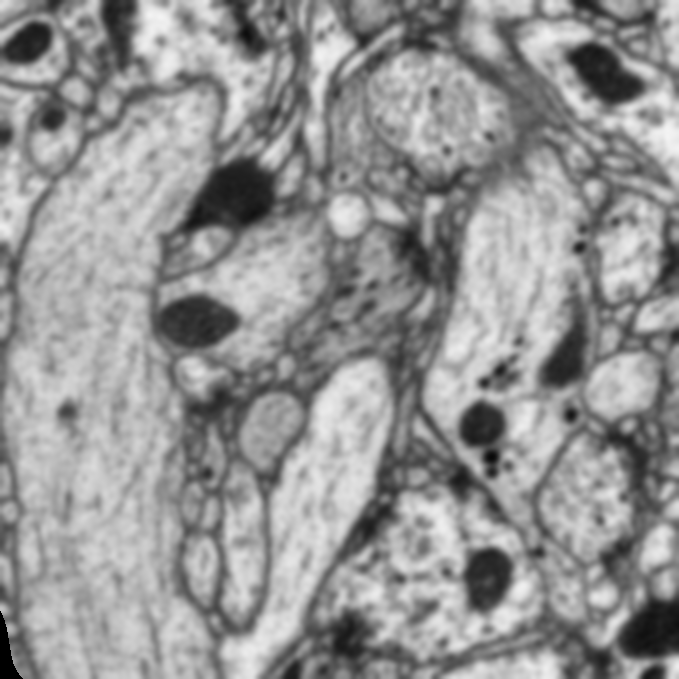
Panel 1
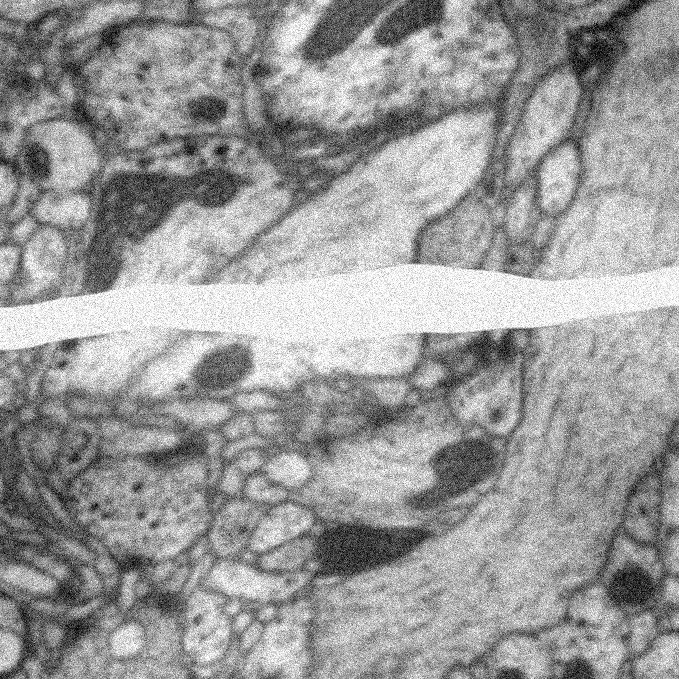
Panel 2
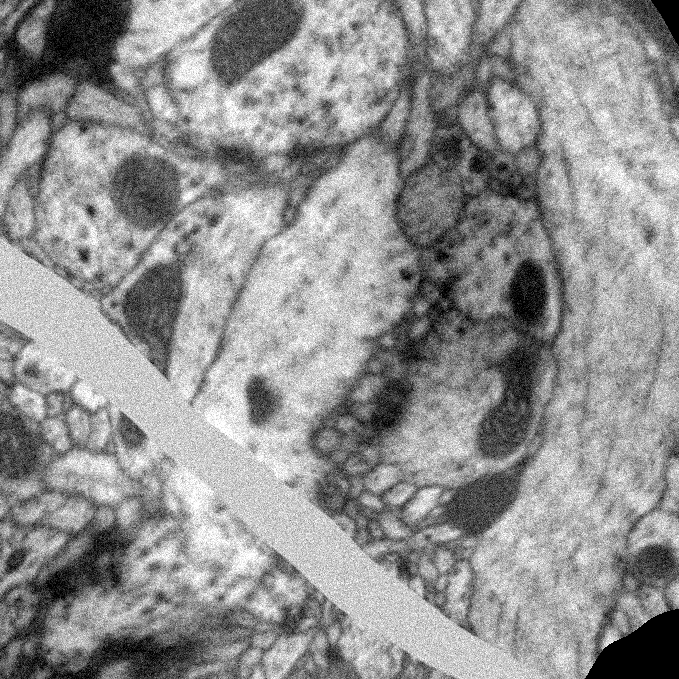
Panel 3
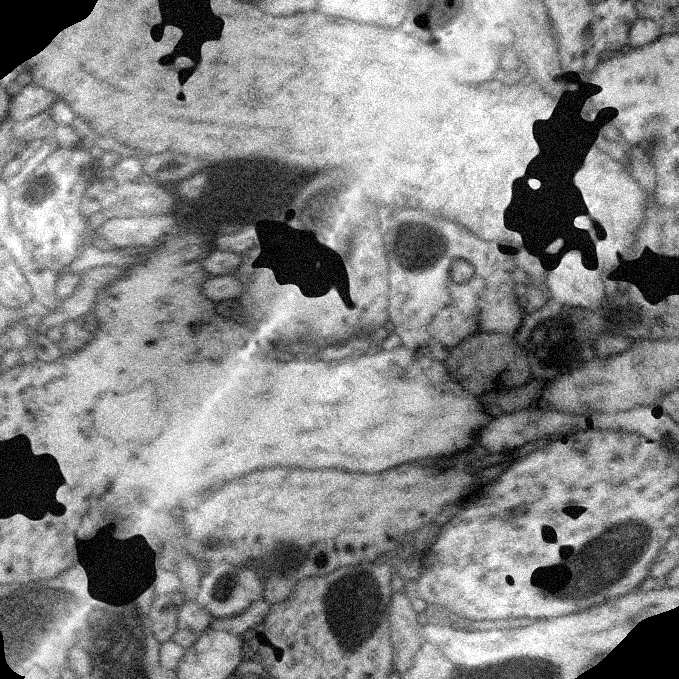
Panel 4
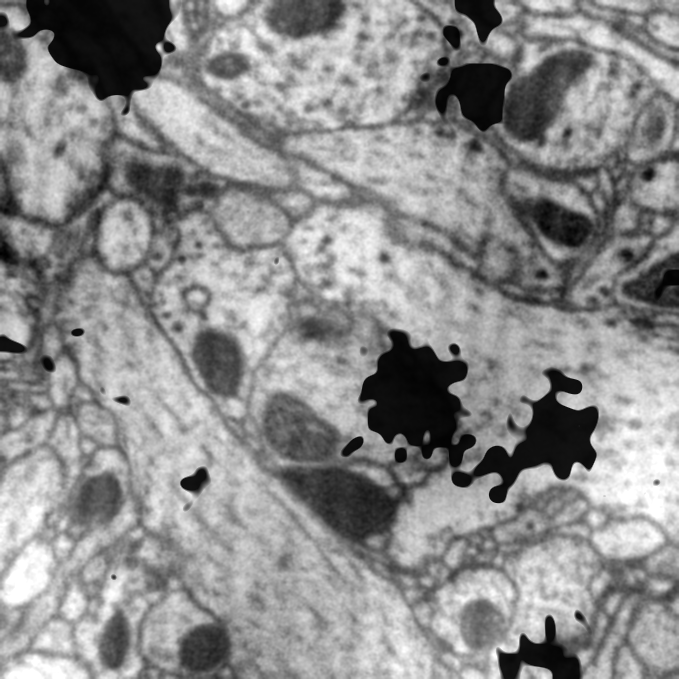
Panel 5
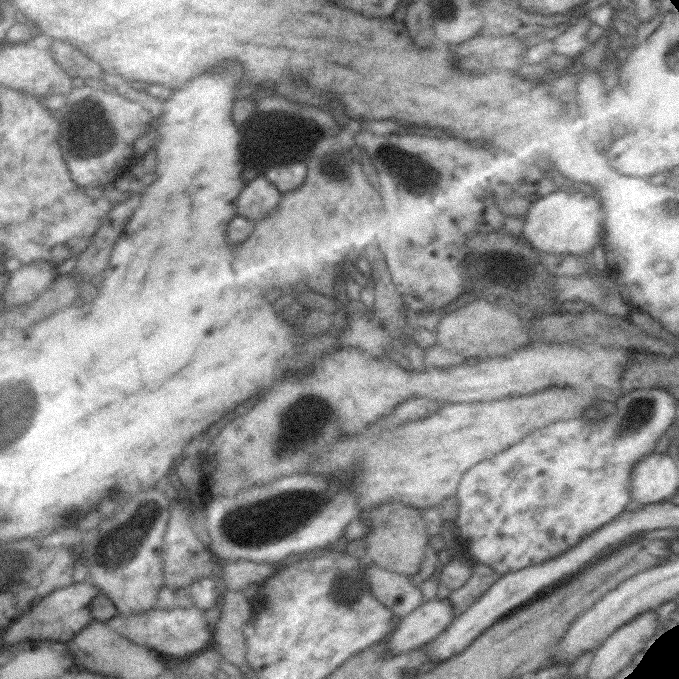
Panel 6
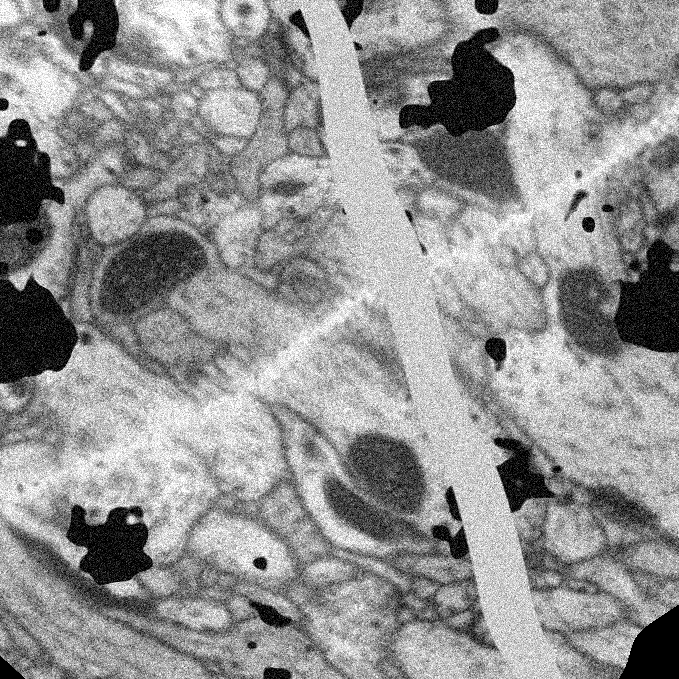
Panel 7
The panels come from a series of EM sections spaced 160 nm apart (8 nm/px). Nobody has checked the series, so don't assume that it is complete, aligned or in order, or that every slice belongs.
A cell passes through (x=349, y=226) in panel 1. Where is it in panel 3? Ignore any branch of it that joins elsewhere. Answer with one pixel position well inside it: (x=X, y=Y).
(x=385, y=476)

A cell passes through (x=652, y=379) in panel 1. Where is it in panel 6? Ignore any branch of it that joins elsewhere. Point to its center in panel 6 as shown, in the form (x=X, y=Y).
(x=176, y=633)

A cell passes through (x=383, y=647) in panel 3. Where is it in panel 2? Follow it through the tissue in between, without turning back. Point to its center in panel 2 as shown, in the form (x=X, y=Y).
(x=204, y=632)

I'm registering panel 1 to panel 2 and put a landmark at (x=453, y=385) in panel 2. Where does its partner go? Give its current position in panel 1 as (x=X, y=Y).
(x=255, y=384)

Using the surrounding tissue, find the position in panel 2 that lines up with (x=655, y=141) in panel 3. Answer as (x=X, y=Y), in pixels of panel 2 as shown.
(x=657, y=322)

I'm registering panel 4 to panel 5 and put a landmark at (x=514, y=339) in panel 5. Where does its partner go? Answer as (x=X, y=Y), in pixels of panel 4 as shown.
(x=211, y=441)

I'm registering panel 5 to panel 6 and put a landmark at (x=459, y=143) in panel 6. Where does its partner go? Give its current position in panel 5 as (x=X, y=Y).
(x=173, y=370)

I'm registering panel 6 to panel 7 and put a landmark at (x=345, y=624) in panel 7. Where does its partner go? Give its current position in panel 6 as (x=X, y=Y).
(x=314, y=632)

